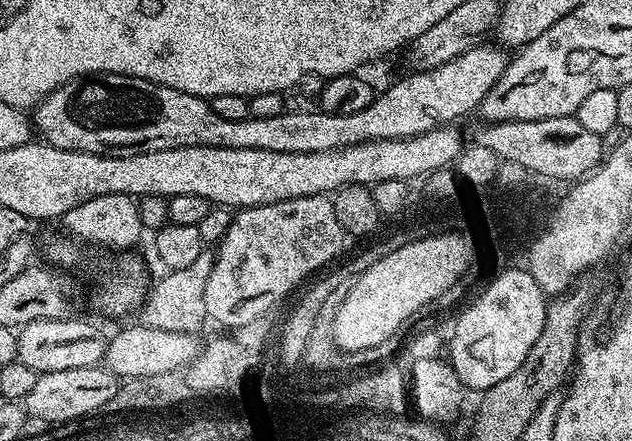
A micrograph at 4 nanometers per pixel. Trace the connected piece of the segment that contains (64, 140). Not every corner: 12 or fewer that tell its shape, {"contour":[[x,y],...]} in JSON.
{"contour":[[486,44],[406,73],[363,112],[223,120],[126,74],[32,107],[50,146],[331,152],[474,113],[507,54]]}

